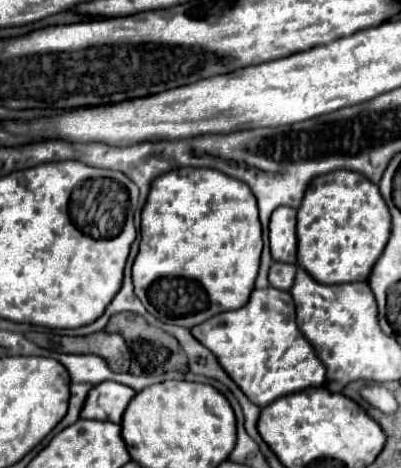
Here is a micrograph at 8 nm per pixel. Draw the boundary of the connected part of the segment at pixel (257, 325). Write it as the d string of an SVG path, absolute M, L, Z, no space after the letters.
M275 287L255 289L245 307L215 315L191 331L217 355L229 377L259 407L265 407L287 393L325 383L327 369L317 357L313 345L299 331L295 323L295 303L287 291Z

